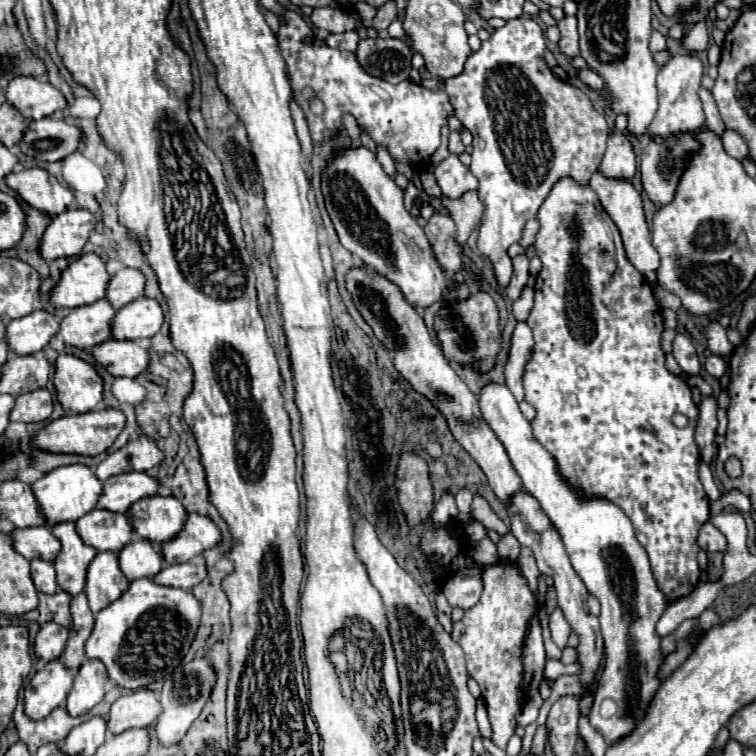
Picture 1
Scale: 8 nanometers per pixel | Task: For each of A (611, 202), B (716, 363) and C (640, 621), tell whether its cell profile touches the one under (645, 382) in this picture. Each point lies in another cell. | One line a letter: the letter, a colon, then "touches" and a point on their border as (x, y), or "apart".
A: touches (620, 238)
B: apart
C: touches (604, 499)

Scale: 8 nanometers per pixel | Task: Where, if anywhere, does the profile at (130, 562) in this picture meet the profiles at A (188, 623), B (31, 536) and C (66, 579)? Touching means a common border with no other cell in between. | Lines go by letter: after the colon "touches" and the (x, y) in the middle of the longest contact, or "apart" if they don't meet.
A: touches (140, 578)
B: apart
C: apart

